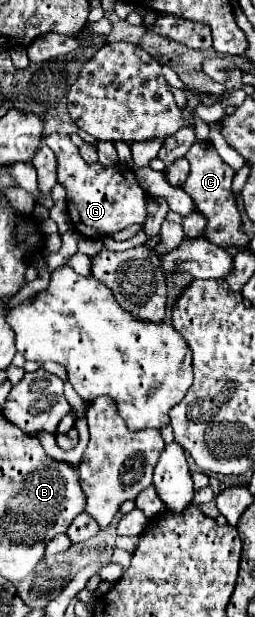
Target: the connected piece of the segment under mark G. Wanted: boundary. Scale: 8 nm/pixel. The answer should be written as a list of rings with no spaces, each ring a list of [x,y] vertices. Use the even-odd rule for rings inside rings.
[[[53,132],[45,136],[45,144],[55,152],[57,180],[67,188],[67,210],[77,232],[87,238],[101,238],[103,234],[115,234],[133,224],[143,224],[147,218],[147,194],[139,186],[131,168],[123,164],[113,168],[105,168],[101,164],[87,166],[69,134]]]

